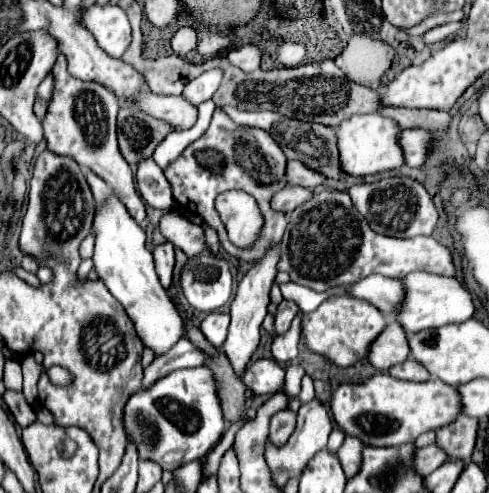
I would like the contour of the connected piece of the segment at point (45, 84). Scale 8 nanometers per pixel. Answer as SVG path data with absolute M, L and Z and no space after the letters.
M50 74L50 76L46 76L42 82L40 82L40 86L38 86L38 94L36 94L36 98L42 98L44 102L50 102L50 98L52 98L52 86L54 86L54 74Z

